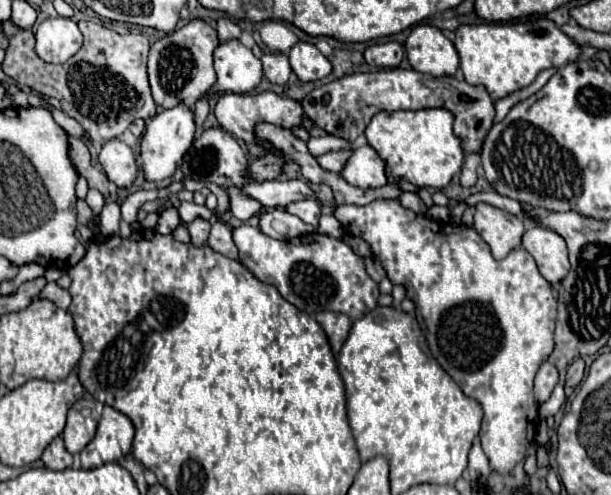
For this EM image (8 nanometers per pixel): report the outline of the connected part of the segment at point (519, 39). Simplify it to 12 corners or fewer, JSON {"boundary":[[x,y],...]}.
{"boundary":[[553,21],[461,25],[455,49],[491,99],[581,47]]}

